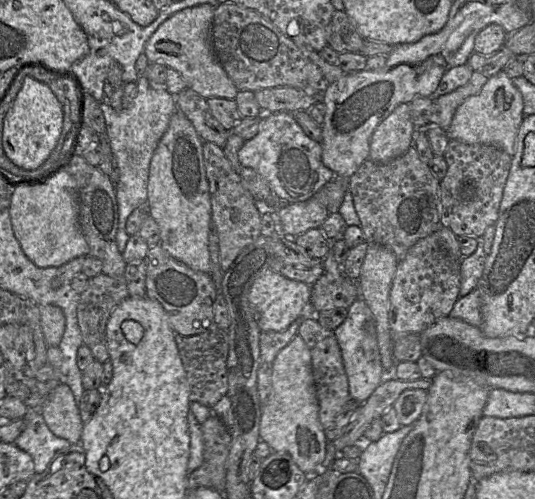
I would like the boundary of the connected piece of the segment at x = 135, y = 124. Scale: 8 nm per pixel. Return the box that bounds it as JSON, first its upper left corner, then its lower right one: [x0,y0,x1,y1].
[100,75,178,254]

